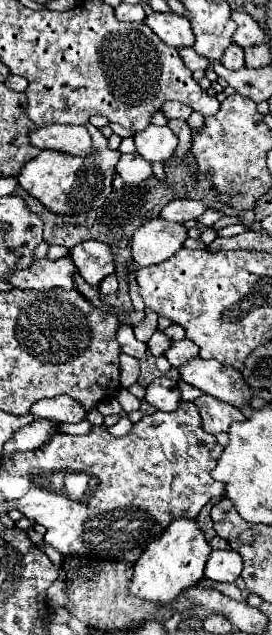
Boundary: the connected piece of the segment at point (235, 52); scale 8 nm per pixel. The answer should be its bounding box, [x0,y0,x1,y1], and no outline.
[222,43,244,69]

